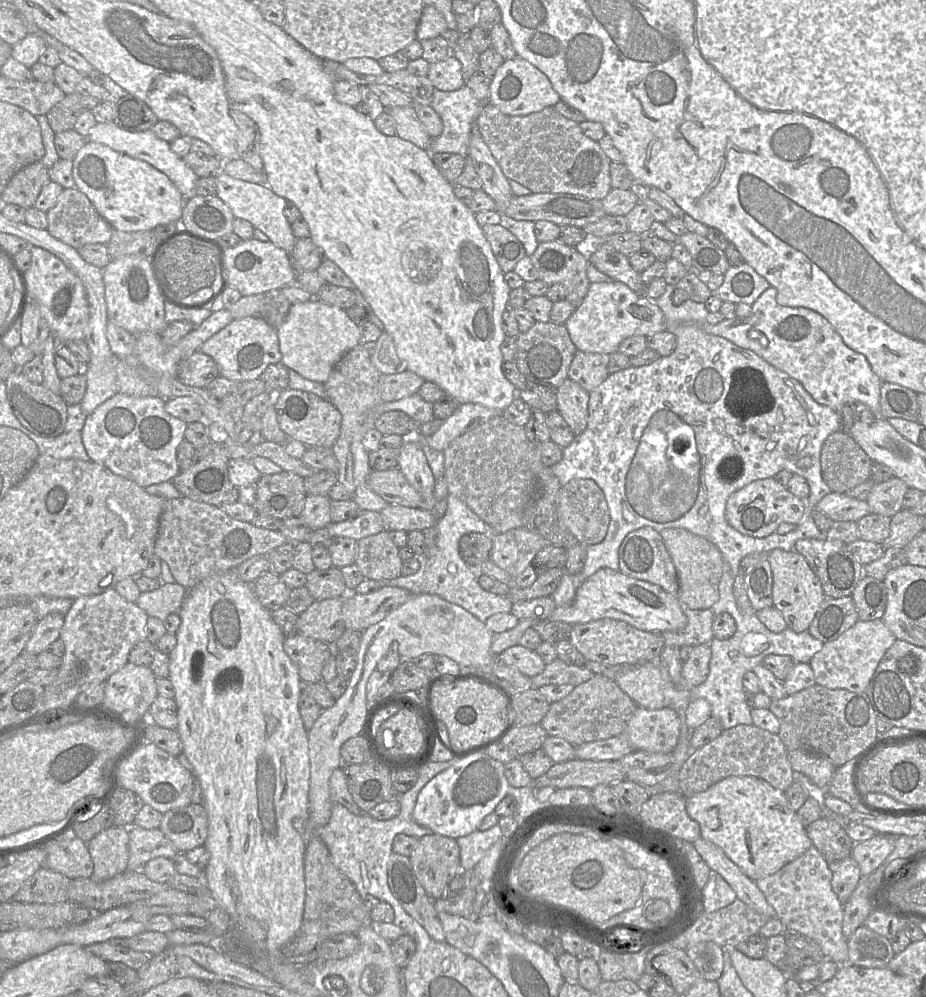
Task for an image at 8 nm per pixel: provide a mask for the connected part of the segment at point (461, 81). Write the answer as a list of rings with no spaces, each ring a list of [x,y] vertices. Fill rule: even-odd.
[[[452,55],[430,63],[427,77],[433,86],[441,91],[455,91],[466,84],[460,61]]]

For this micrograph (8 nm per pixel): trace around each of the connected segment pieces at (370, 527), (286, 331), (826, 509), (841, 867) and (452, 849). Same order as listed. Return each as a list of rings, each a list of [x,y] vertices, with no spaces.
[[[359,511],[358,514],[342,522],[331,522],[327,526],[333,537],[346,537],[356,541],[384,530],[380,512]]]
[[[317,298],[291,304],[288,316],[277,330],[281,363],[302,377],[324,384],[335,366],[360,344],[358,326],[345,310],[328,305]]]
[[[831,492],[826,495],[814,508],[833,521],[854,521],[871,513],[867,501],[850,497],[846,493]]]
[[[850,856],[835,863],[829,863],[832,872],[831,886],[838,899],[846,902],[861,880],[857,862]]]
[[[439,834],[420,837],[409,859],[416,877],[432,900],[444,897],[449,882],[461,871],[456,839]]]

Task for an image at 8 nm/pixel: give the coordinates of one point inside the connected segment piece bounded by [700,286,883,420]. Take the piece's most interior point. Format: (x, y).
(798, 341)

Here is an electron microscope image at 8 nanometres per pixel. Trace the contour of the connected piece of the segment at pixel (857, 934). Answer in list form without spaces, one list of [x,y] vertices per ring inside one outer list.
[[[865,925],[858,927],[848,939],[848,964],[853,966],[886,968],[895,955],[891,941]]]

